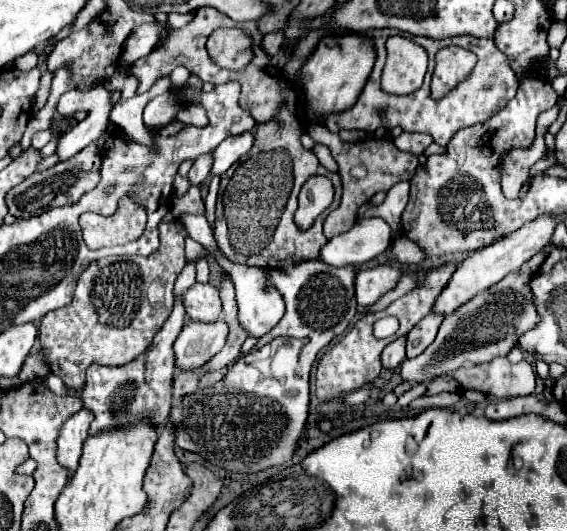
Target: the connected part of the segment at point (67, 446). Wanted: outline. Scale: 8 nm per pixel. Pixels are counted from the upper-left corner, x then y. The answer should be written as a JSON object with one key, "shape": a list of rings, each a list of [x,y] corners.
{"shape":[[[82,408],[62,424],[58,440],[56,440],[56,448],[58,448],[58,462],[64,468],[68,468],[68,470],[78,468],[78,462],[82,456],[82,446],[88,438],[90,422],[92,422],[90,410]]]}

